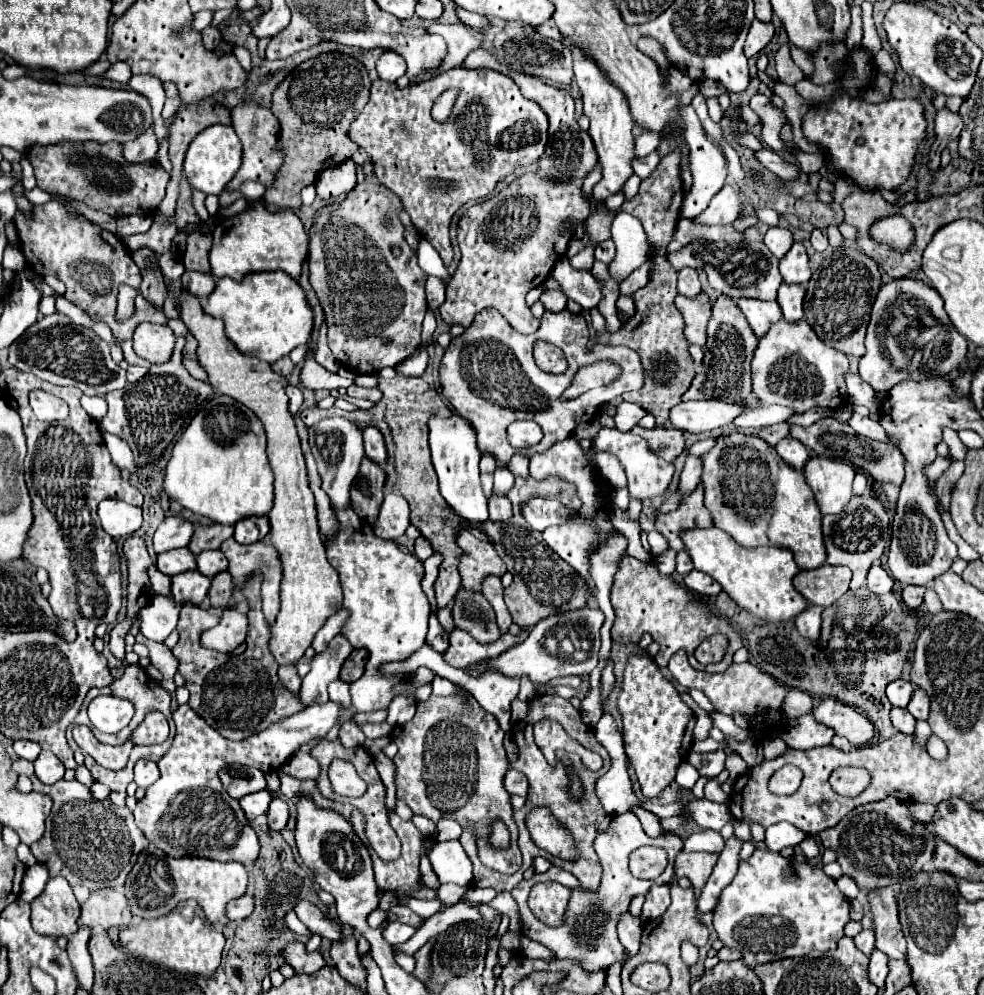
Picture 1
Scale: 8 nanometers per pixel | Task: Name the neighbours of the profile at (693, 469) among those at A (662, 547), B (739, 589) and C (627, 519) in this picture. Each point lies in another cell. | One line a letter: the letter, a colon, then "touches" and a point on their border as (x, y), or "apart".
A: apart
B: apart
C: apart

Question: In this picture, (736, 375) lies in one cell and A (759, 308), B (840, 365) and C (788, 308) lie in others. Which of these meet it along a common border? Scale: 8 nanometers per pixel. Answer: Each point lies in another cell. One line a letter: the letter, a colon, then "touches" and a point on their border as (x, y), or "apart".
A: touches (746, 319)
B: touches (751, 376)
C: apart

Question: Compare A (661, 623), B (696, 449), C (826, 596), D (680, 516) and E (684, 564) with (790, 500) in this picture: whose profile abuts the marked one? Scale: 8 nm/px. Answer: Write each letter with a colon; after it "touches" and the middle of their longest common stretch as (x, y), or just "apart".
A: apart
B: touches (709, 449)
C: touches (813, 568)
D: touches (704, 505)
E: apart

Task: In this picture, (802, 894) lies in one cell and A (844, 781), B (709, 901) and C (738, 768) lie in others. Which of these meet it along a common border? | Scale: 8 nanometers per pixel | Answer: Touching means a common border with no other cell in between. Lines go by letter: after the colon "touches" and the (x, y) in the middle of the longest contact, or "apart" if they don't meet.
A: apart
B: touches (725, 886)
C: apart

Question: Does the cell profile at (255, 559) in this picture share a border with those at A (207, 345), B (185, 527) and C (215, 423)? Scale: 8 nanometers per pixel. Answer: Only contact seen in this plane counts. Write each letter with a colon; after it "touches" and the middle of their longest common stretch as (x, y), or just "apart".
A: touches (279, 582)
B: apart
C: touches (245, 544)

